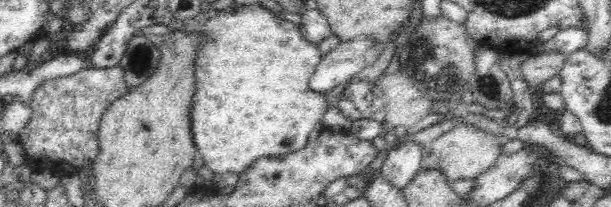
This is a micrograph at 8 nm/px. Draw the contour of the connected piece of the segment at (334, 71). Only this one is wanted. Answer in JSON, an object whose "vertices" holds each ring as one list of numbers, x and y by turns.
{"vertices":[[370,35,339,42,333,51,323,56,309,85,329,95,335,86,359,77,365,68,373,66,382,50,383,43,377,43]]}

